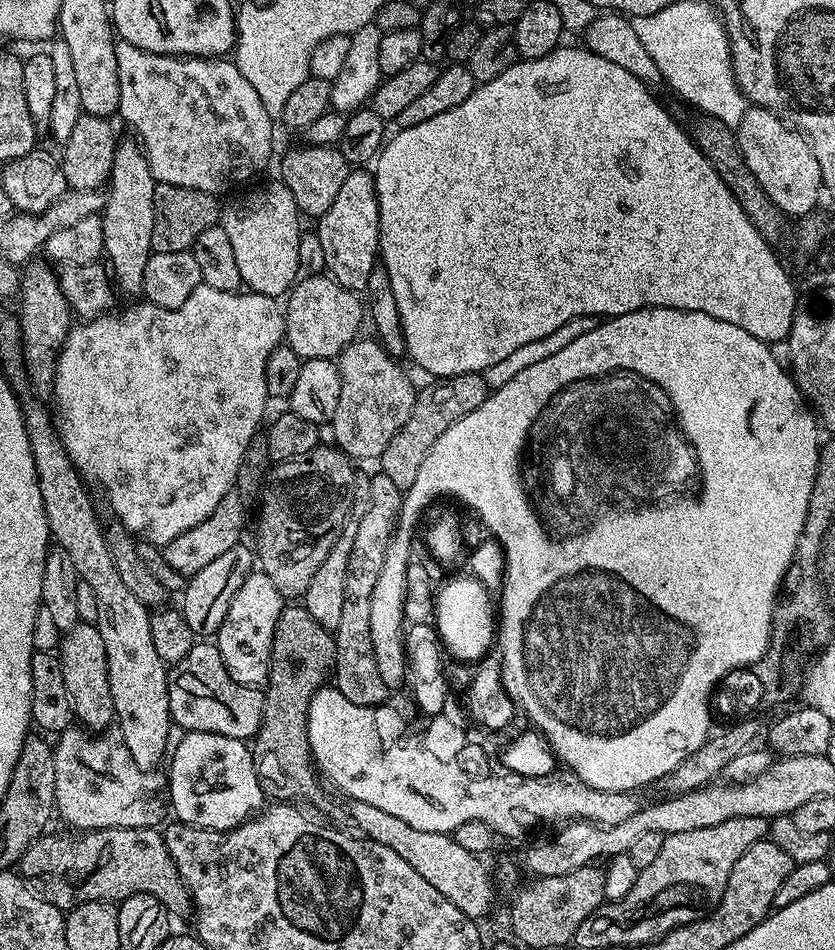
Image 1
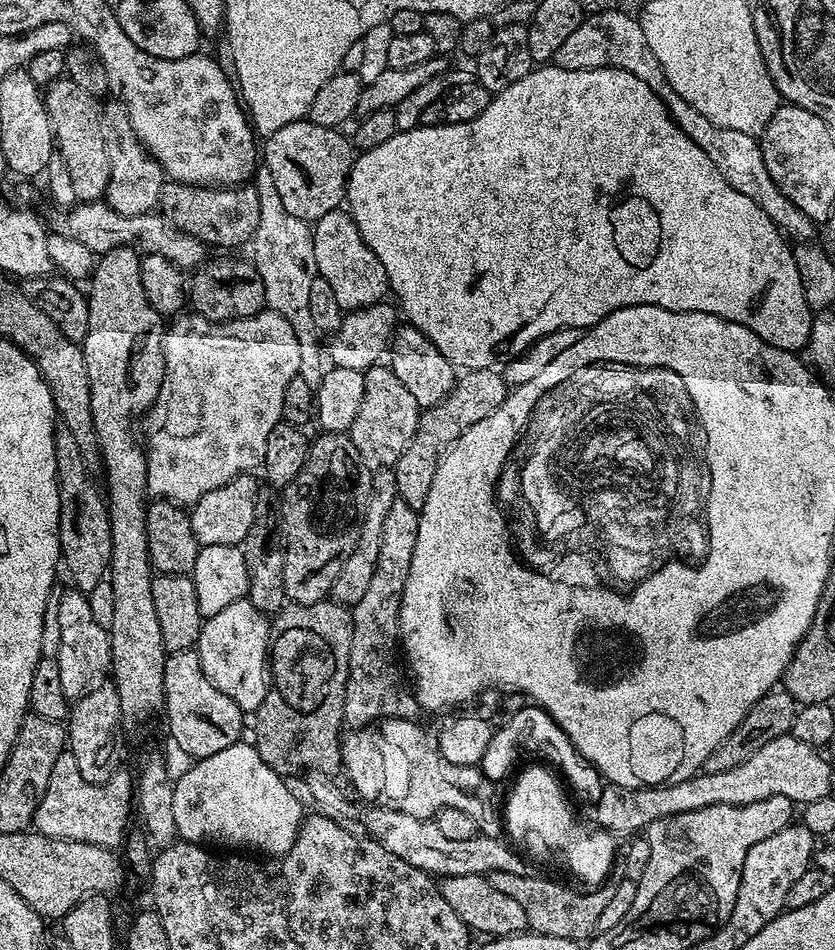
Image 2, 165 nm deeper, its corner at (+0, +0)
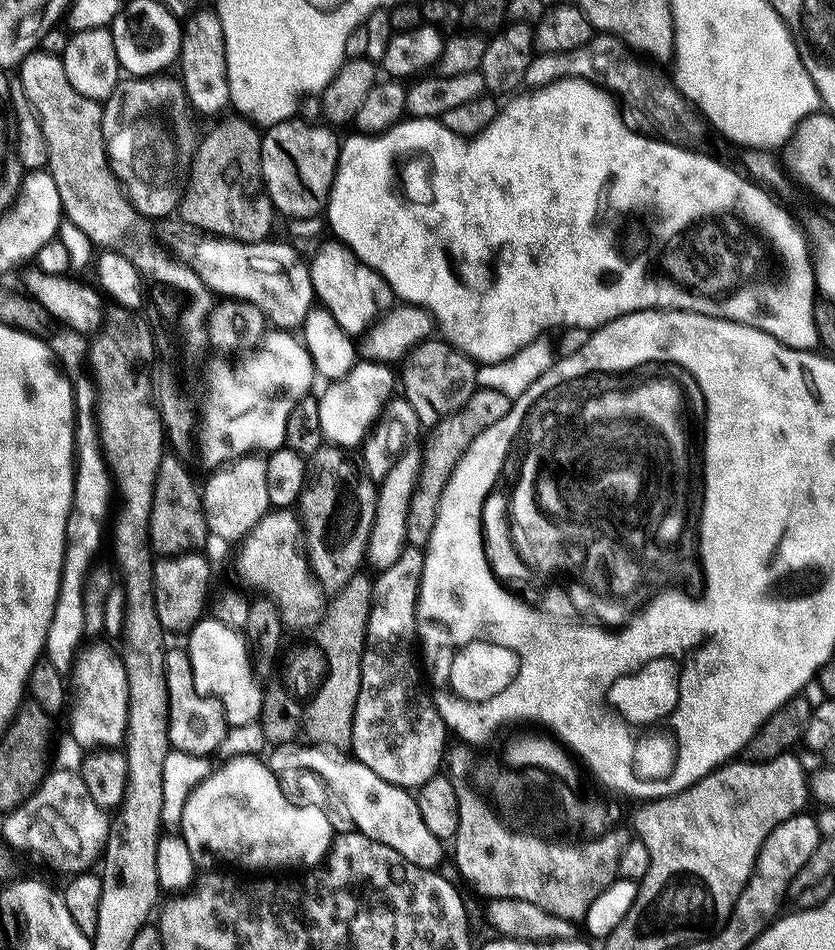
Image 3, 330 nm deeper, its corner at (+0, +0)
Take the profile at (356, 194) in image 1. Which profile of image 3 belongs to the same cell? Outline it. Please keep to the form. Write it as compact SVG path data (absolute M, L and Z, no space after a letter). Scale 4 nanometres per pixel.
M331 243L322 245L316 257L311 257L308 273L312 279L312 290L315 299L333 315L345 334L360 338L393 307L394 293L373 268L362 263L344 244Z

